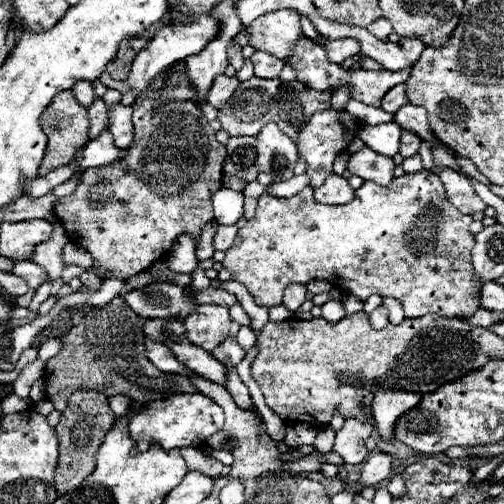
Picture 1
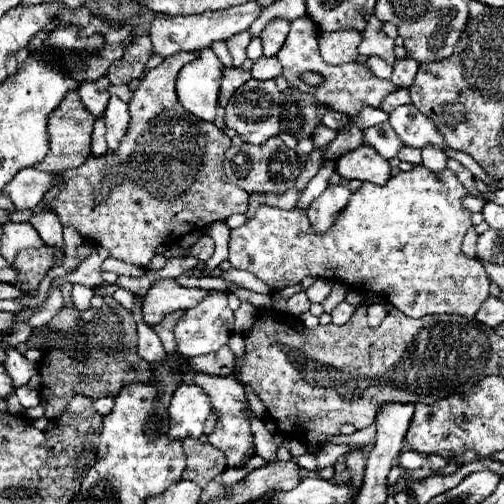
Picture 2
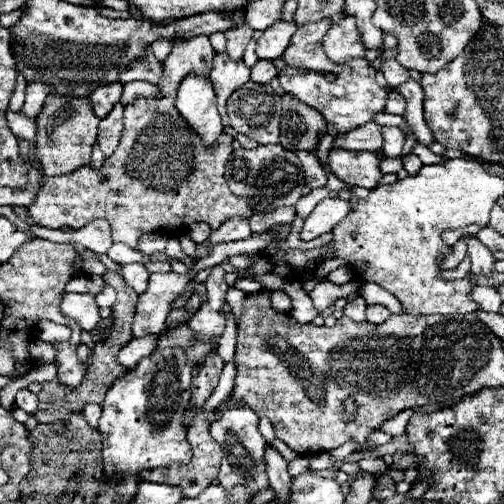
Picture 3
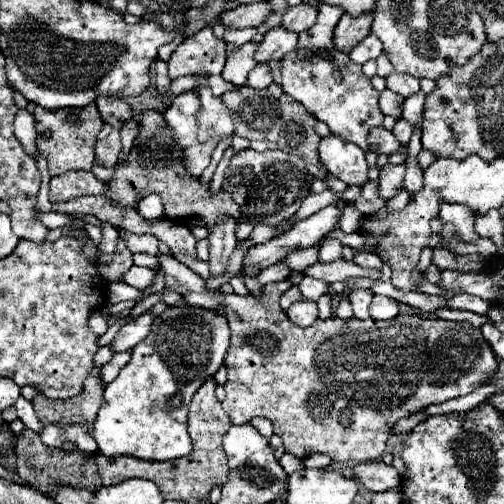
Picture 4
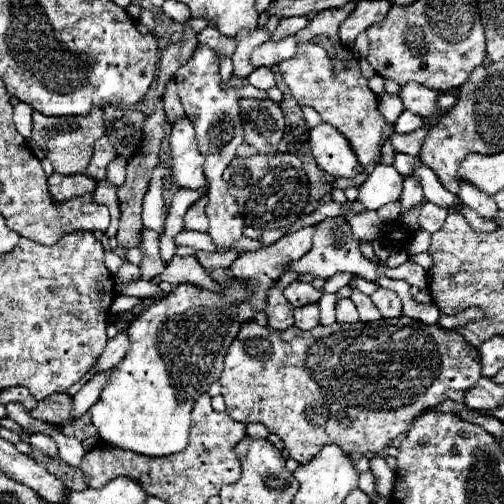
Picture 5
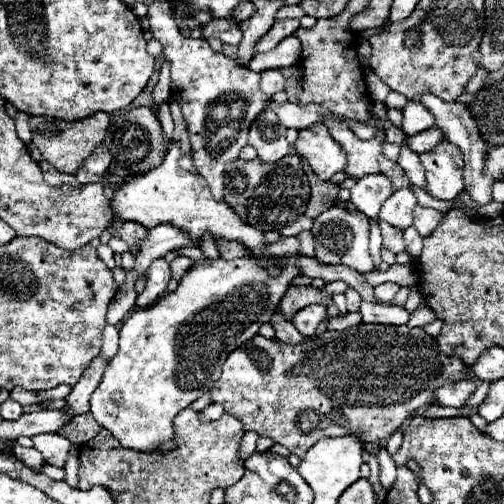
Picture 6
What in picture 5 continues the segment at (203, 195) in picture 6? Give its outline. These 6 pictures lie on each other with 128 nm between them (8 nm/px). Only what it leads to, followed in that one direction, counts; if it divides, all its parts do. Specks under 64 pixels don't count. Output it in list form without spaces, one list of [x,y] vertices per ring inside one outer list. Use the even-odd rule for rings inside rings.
[[[188,116],[174,120],[170,130],[170,148],[172,148],[172,182],[180,188],[202,188],[204,178],[204,154],[200,154],[194,124]]]

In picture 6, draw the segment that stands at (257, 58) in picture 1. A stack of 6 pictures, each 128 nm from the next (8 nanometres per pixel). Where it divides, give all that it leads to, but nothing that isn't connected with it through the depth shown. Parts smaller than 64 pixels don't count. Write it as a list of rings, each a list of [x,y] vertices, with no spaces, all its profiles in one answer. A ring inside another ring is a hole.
[[[264,70],[264,72],[260,72],[260,88],[262,88],[264,94],[272,96],[278,90],[284,90],[284,84],[286,84],[286,78],[278,70]]]

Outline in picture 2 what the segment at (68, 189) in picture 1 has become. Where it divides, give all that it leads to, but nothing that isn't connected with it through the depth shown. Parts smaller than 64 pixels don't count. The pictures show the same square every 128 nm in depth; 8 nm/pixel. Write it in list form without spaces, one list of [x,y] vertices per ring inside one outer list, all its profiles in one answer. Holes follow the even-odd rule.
[[[46,210],[39,215],[32,214],[29,222],[36,228],[46,245],[56,245],[65,248],[62,237],[63,226],[53,211]]]

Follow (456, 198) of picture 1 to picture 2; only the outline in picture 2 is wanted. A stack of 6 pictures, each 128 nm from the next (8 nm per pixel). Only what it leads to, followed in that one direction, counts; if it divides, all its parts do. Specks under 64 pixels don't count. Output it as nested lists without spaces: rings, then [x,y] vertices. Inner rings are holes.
[[[436,146],[422,148],[422,164],[430,172],[442,172],[446,168],[446,160],[448,160],[448,156],[440,148],[436,148]],[[466,194],[466,196],[462,196],[462,206],[464,206],[466,210],[470,210],[470,212],[482,212],[484,204],[486,204],[486,200],[484,200],[482,196],[476,196],[476,194]]]

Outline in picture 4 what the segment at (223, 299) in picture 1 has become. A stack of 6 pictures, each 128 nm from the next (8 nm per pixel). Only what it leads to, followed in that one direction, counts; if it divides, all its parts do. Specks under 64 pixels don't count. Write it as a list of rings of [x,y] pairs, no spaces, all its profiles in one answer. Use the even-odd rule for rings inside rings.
[[[112,282],[108,284],[108,300],[110,302],[122,302],[122,300],[142,300],[144,294],[124,282]],[[146,310],[144,314],[140,314],[136,320],[128,322],[126,326],[120,328],[120,332],[116,334],[114,342],[112,342],[112,348],[114,352],[122,352],[122,350],[130,350],[134,348],[140,340],[144,340],[150,332],[150,326],[154,322],[154,312],[152,310]]]

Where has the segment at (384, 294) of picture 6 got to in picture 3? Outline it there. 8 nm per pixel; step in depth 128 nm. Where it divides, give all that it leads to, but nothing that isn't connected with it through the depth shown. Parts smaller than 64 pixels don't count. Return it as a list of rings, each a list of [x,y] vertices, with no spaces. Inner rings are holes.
[[[380,304],[368,306],[368,310],[366,310],[366,320],[372,322],[372,324],[380,324],[380,322],[384,322],[388,316],[390,316],[390,310],[388,310],[386,306],[380,306]]]

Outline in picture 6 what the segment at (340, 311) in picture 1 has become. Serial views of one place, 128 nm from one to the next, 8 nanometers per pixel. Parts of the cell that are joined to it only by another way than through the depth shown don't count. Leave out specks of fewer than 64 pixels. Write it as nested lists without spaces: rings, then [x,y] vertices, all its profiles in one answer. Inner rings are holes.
[[[362,300],[360,304],[360,314],[364,322],[376,322],[376,324],[406,324],[410,316],[404,306],[382,306],[366,300]]]

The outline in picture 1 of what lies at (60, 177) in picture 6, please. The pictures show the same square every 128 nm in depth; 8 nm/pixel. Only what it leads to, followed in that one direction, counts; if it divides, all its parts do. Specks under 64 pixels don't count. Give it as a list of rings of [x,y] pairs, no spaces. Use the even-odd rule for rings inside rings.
[[[168,72],[156,76],[152,92],[148,92],[144,100],[136,100],[132,104],[134,142],[118,160],[118,164],[84,170],[78,188],[70,196],[64,196],[56,206],[58,220],[66,228],[68,238],[92,254],[94,270],[102,280],[126,280],[146,270],[156,260],[164,258],[170,252],[174,240],[182,234],[190,236],[198,246],[200,232],[204,224],[212,218],[210,196],[218,188],[222,188],[222,162],[226,158],[226,148],[216,140],[214,130],[210,128],[206,116],[198,110],[198,106],[192,100],[178,100],[172,104],[164,104],[160,112],[152,108],[152,100],[164,86],[166,76]]]

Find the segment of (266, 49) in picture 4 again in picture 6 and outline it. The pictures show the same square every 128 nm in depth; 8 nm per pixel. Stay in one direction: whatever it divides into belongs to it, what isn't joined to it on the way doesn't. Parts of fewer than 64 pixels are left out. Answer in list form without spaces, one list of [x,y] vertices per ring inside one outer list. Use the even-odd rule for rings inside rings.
[[[288,36],[270,52],[256,54],[250,60],[248,68],[252,72],[262,72],[268,68],[284,68],[284,66],[294,66],[298,58],[300,58],[300,40],[296,36]]]

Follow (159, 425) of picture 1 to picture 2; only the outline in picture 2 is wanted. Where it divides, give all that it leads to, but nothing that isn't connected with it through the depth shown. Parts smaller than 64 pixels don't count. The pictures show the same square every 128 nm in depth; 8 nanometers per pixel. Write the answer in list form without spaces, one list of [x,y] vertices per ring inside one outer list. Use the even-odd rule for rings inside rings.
[[[182,384],[170,400],[170,440],[198,440],[204,432],[204,422],[212,414],[212,402],[200,386]]]

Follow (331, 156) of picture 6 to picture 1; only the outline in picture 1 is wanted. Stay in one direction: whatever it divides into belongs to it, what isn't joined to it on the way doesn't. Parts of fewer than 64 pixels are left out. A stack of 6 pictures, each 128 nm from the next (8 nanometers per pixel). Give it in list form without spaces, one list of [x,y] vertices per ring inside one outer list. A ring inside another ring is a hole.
[[[364,148],[350,156],[348,170],[364,180],[372,180],[380,186],[388,186],[394,178],[394,160],[388,156],[382,156],[370,148]]]

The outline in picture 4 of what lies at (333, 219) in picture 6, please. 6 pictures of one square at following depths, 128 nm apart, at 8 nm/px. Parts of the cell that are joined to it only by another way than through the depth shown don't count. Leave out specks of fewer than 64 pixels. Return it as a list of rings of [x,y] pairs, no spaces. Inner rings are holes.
[[[334,260],[334,262],[330,262],[330,264],[316,262],[316,264],[312,264],[304,274],[312,276],[312,278],[318,278],[318,280],[324,280],[326,284],[344,282],[344,280],[350,278],[350,276],[380,278],[380,272],[378,272],[378,270],[366,270],[366,268],[360,268],[358,264],[346,262],[346,260]],[[278,262],[278,264],[274,264],[274,266],[264,268],[264,270],[258,274],[258,282],[260,282],[262,286],[266,286],[268,282],[280,282],[280,280],[288,278],[290,272],[292,272],[292,270],[290,270],[284,262]]]

